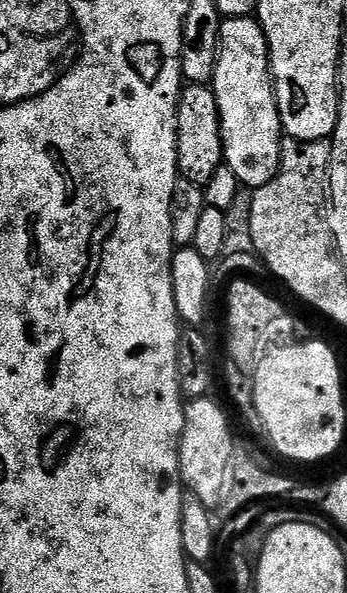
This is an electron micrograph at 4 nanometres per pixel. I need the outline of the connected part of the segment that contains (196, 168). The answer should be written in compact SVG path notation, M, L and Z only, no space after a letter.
M187 83L179 93L177 109L177 161L179 174L193 185L204 188L223 161L223 134L214 90L206 83Z

